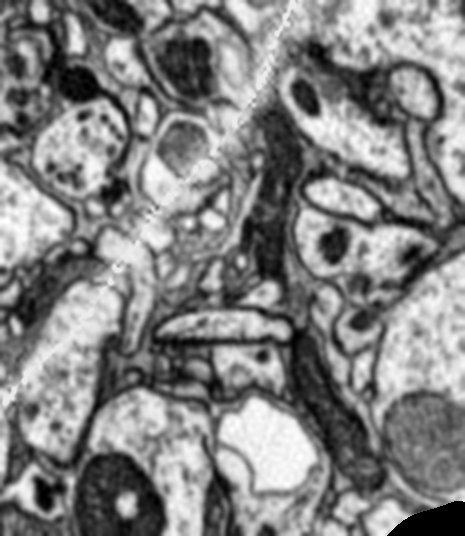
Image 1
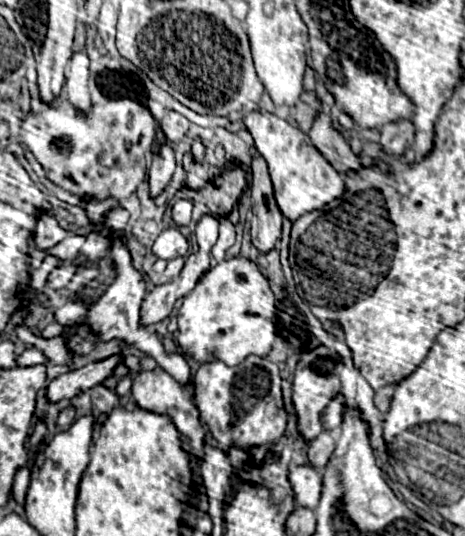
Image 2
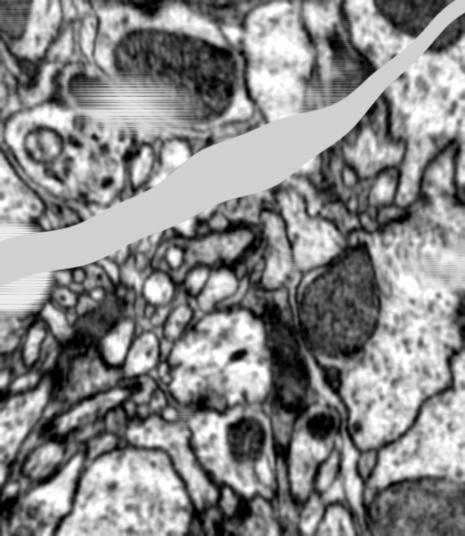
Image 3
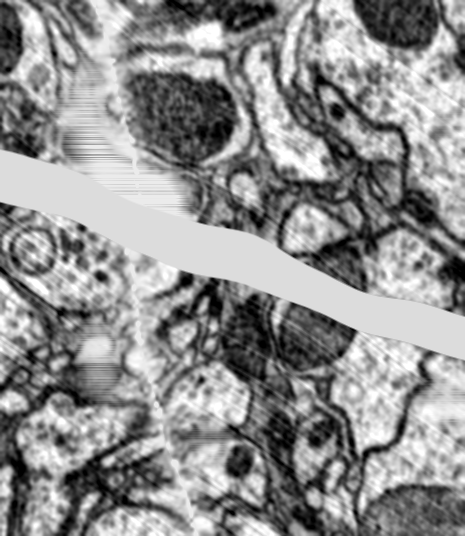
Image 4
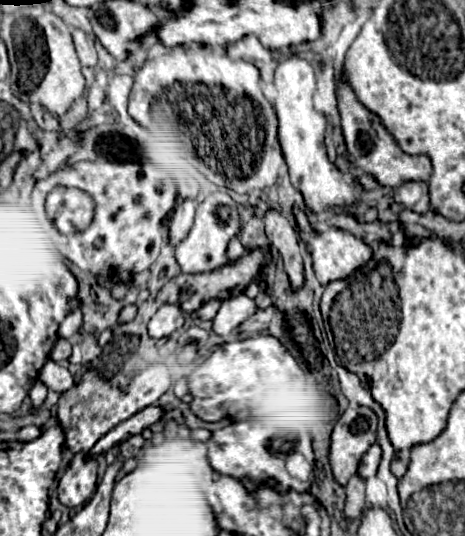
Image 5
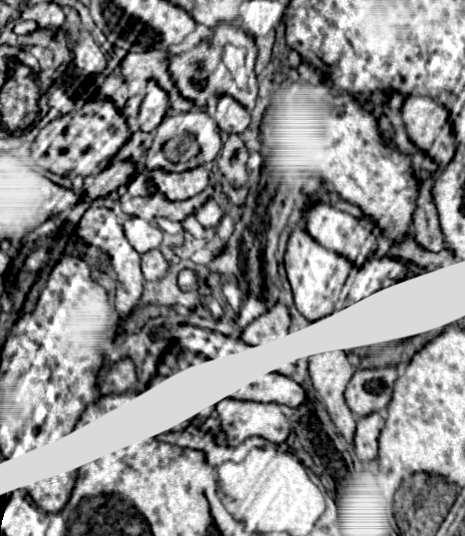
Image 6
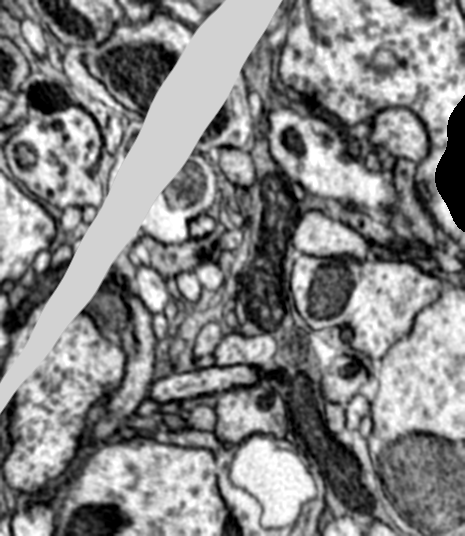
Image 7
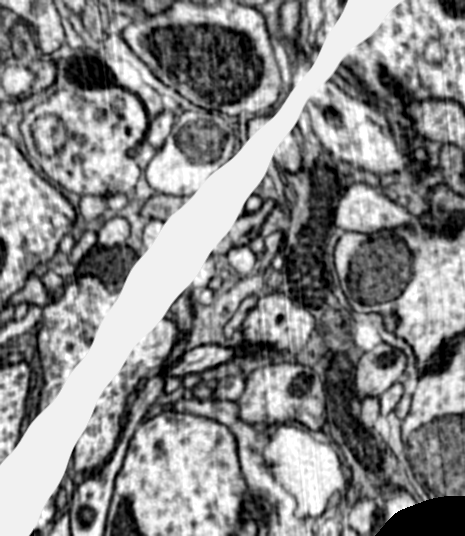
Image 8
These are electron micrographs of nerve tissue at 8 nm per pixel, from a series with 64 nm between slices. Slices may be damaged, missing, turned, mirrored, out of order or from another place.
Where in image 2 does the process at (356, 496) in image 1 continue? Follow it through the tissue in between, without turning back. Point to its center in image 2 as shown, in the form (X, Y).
(308, 486)

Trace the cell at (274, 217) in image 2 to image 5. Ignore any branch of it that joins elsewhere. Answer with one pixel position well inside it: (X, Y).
(280, 233)

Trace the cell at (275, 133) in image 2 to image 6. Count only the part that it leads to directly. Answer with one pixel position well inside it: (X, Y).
(346, 234)

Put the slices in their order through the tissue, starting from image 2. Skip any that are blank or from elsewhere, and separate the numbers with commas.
2, 3, 5, 4, 8, 7, 1, 6

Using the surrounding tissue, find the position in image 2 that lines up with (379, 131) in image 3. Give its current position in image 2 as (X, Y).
(378, 83)

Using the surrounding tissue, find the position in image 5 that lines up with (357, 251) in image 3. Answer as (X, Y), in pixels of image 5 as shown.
(381, 254)

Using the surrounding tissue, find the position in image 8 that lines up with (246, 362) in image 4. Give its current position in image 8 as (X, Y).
(308, 294)

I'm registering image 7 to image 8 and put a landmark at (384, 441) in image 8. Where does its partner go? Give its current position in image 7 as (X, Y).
(354, 458)

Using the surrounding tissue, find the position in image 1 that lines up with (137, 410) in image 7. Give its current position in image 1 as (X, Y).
(137, 358)

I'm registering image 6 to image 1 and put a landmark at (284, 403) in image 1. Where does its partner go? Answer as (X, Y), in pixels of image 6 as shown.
(288, 455)

